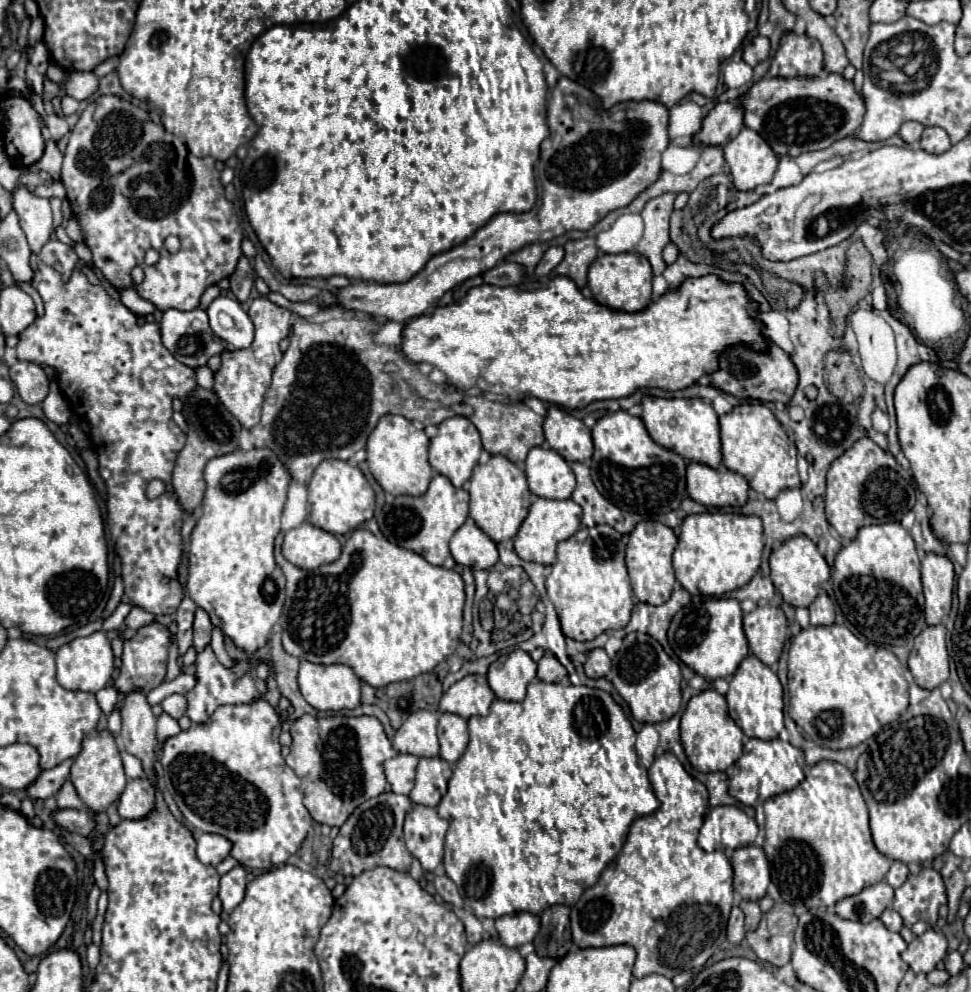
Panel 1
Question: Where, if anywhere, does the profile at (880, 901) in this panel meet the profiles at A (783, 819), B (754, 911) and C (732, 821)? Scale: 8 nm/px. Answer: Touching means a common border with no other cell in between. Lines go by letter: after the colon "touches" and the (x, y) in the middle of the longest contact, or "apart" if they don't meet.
A: touches (857, 892)
B: apart
C: apart

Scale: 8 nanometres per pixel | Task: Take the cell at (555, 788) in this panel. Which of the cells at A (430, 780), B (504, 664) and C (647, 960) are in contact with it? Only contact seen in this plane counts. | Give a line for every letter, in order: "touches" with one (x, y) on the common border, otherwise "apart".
A: touches (446, 786)
B: touches (517, 701)
C: touches (625, 836)

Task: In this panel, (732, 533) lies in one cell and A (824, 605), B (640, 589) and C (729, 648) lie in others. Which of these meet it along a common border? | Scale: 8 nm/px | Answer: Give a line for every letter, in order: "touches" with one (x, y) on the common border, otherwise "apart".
A: apart
B: touches (672, 558)
C: touches (707, 596)

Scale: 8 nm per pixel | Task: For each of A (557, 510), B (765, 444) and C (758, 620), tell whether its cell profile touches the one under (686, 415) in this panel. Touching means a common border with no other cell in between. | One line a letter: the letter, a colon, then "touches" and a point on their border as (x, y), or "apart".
A: apart
B: touches (719, 431)
C: apart

